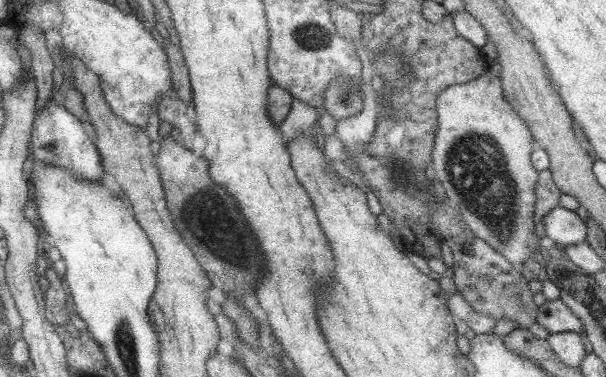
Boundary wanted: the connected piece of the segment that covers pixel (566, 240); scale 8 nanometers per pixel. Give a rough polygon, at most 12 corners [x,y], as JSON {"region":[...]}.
{"region":[[559,205],[540,220],[545,237],[565,248],[586,242],[575,211]]}

